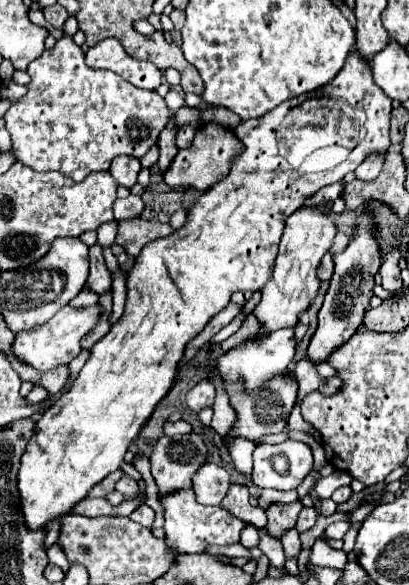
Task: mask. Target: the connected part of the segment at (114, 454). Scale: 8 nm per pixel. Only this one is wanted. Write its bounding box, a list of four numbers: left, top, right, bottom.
[18,50,392,528]

